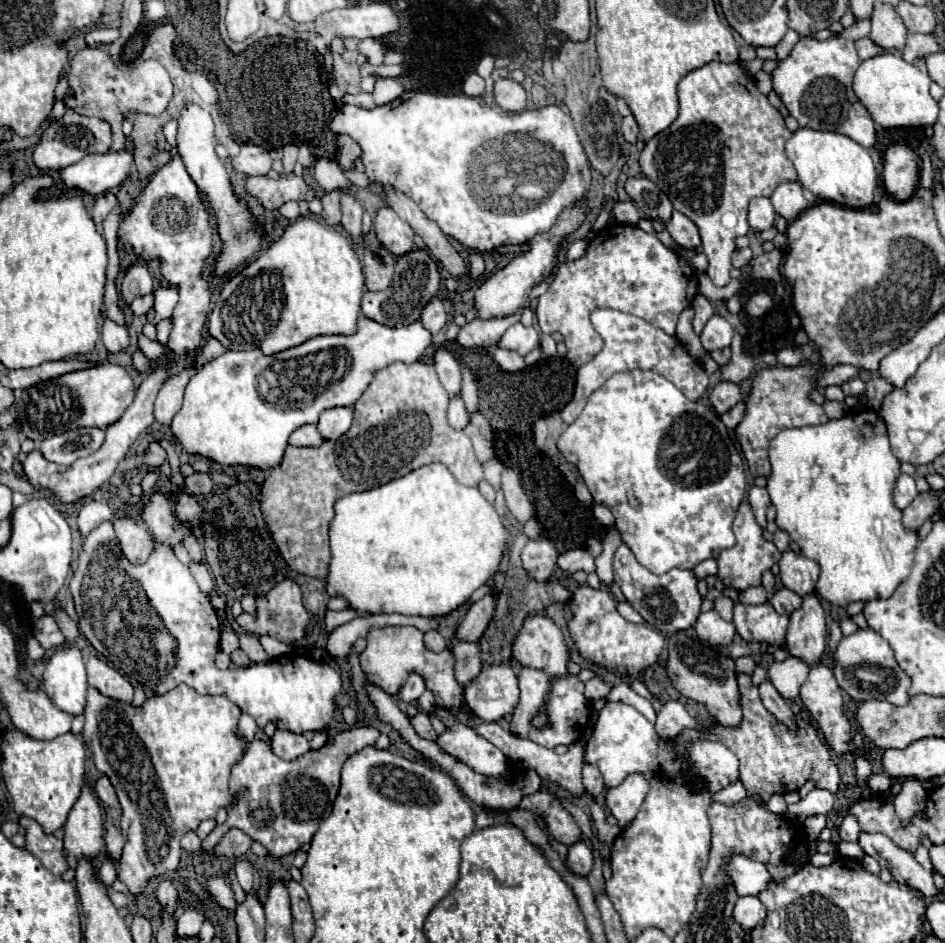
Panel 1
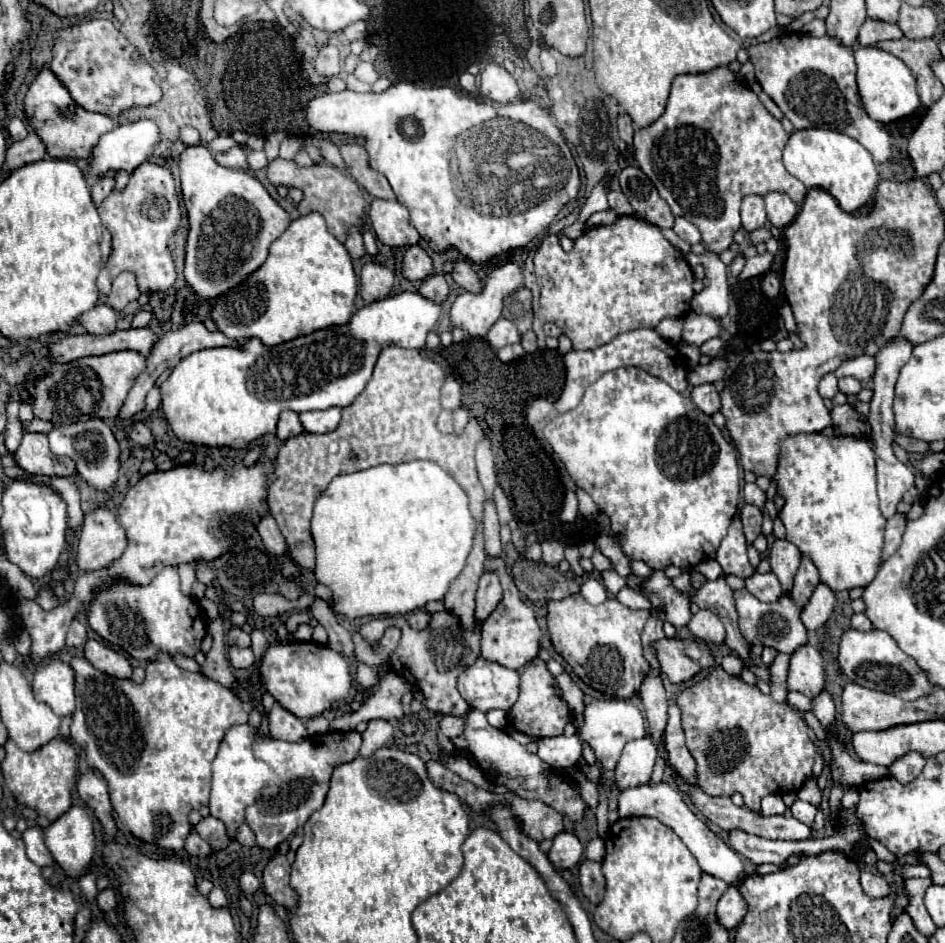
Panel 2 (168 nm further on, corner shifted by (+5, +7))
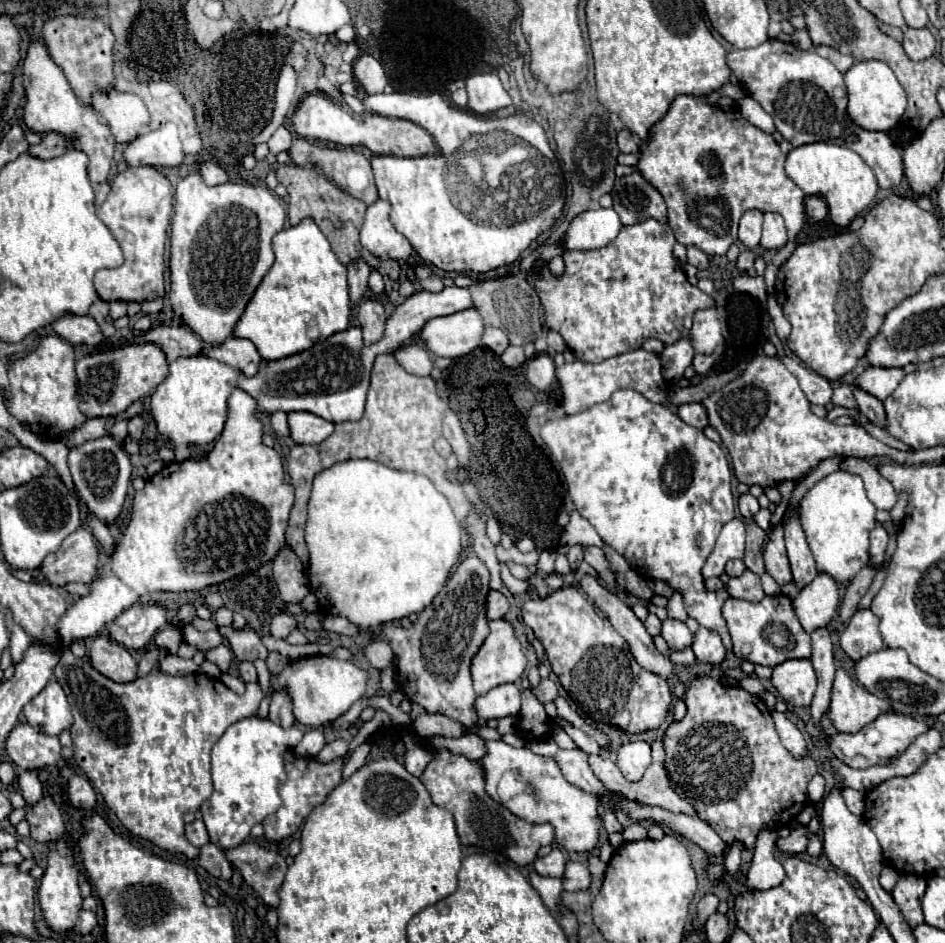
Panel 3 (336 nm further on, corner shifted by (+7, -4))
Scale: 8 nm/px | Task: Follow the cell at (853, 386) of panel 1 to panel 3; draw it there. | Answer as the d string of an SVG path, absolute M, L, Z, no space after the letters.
M837 386L835 390L833 390L833 404L835 406L845 406L845 408L857 408L857 404L855 404L855 394L851 392L851 386Z

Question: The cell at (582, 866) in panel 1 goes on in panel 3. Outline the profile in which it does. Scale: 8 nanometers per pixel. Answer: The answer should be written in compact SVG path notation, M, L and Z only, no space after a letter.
M553 848L547 856L543 858L537 858L533 862L533 868L541 874L541 876L553 876L553 878L563 878L563 872L565 872L565 864L567 864L567 858L563 854L561 848Z

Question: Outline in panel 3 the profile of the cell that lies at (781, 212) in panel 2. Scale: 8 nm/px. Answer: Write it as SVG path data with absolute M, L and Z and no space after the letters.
M767 212L763 218L761 246L765 250L779 250L785 246L785 242L787 242L787 228L783 216L779 216L777 212Z

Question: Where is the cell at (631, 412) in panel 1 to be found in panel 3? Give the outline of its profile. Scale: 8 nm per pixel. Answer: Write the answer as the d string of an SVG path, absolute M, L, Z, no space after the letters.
M619 388L607 402L547 422L541 428L541 438L561 464L573 504L599 532L601 540L615 548L635 572L665 580L677 592L691 596L691 606L685 606L687 614L701 626L719 632L726 651L731 653L731 637L722 614L722 606L730 596L726 588L705 592L701 576L701 568L713 552L723 524L733 520L736 514L731 490L732 470L723 448L701 430L685 424L669 406L655 404L633 388Z

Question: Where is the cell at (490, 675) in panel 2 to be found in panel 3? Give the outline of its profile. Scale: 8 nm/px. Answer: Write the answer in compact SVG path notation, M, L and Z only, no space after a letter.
M501 684L489 690L487 694L475 698L475 712L479 720L499 720L505 716L517 716L519 700L521 690L517 688L517 684Z

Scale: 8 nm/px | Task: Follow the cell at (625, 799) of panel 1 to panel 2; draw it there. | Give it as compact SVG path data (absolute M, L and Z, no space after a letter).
M649 737L633 739L623 747L621 759L615 767L615 783L619 789L629 785L645 785L653 773L657 749Z

